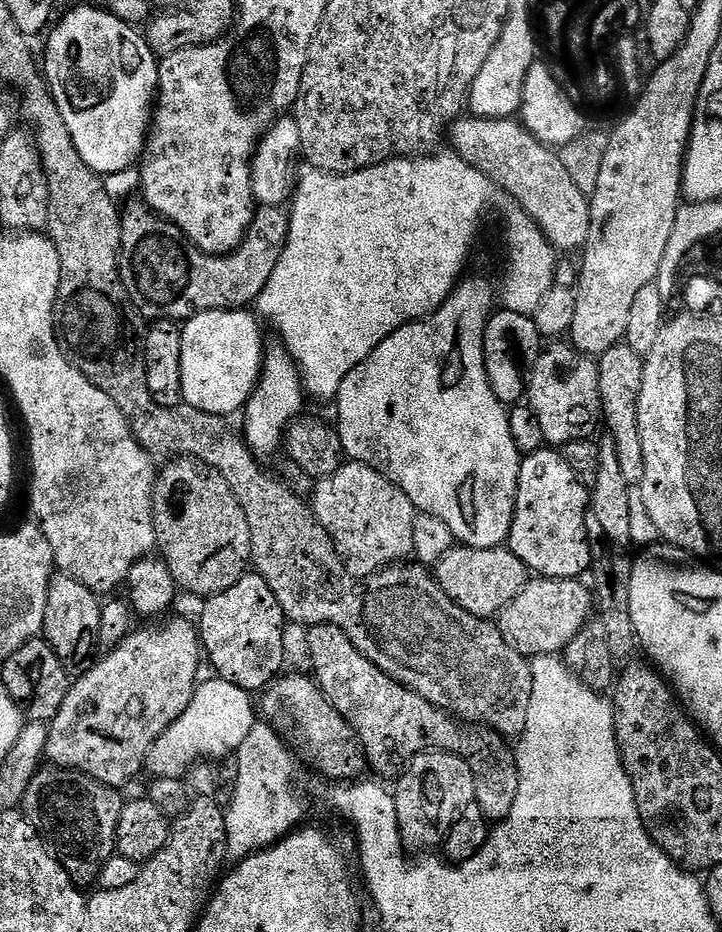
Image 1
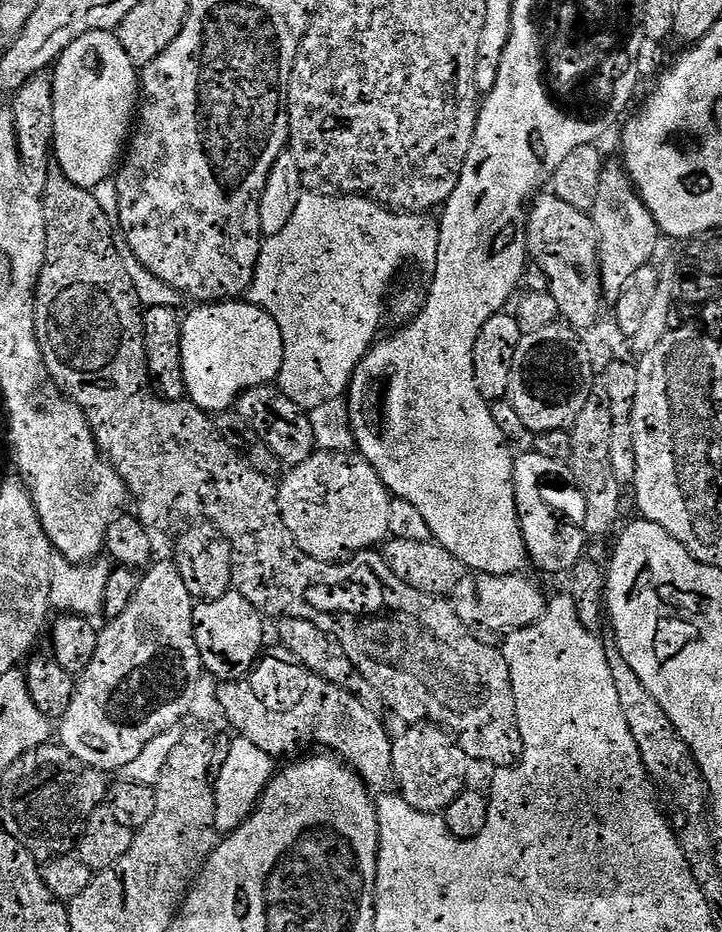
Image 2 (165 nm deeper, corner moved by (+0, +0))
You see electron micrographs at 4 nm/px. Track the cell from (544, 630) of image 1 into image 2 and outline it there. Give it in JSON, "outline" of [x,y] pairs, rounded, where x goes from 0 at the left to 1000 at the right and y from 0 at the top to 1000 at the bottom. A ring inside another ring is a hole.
{"outline":[[[669,616],[654,620],[645,620],[636,629],[630,630],[623,637],[623,647],[627,655],[634,659],[634,663],[640,663],[640,667],[645,672],[645,676],[651,676],[651,680],[657,680],[657,685],[662,685],[669,691],[681,691],[681,678],[693,678],[691,680],[702,680],[705,678],[716,678],[719,674],[734,672],[740,667],[745,667],[755,656],[759,653],[759,644],[753,635],[737,622],[730,622],[730,617],[716,616],[712,618],[672,618]]]}

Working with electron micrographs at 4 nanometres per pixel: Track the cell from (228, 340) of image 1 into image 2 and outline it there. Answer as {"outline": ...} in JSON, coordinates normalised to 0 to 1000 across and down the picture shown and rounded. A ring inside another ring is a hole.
{"outline":[[[331,321],[283,324],[267,330],[252,343],[252,397],[259,428],[271,437],[284,444],[310,442],[348,416],[386,409],[393,387],[391,354],[368,333]]]}

